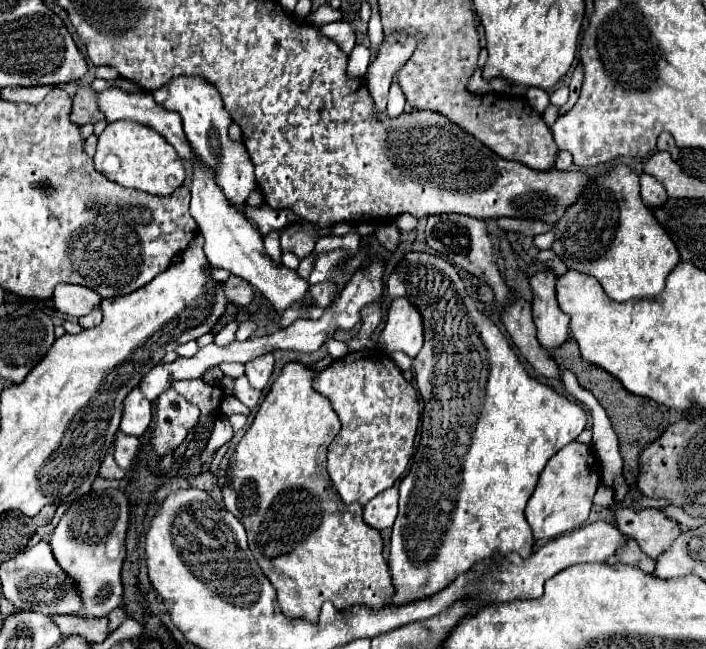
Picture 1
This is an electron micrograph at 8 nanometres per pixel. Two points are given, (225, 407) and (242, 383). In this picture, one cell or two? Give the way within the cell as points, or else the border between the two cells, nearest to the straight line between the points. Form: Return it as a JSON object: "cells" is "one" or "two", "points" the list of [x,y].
{"cells":"two","points":[[234,395],[235,398],[237,398],[237,400],[240,400],[243,404],[245,404],[247,408],[252,409]]}

